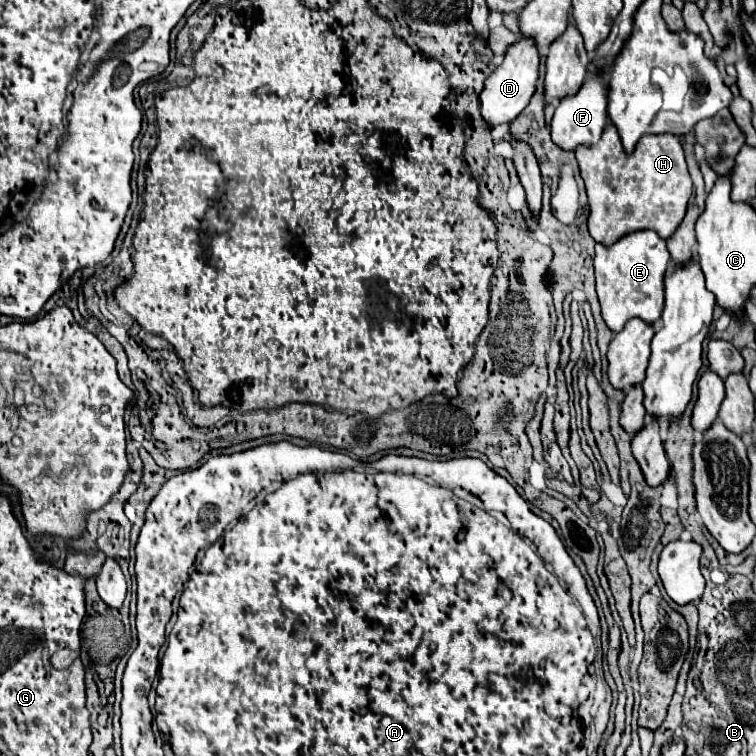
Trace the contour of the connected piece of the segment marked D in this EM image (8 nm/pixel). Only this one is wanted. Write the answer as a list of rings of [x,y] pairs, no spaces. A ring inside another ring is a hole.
[[[519,39],[509,47],[505,61],[485,79],[483,91],[479,95],[481,117],[489,129],[501,123],[511,123],[529,105],[529,99],[535,91],[537,77],[539,77],[539,53],[537,49],[533,49],[533,45],[529,45],[529,41]]]

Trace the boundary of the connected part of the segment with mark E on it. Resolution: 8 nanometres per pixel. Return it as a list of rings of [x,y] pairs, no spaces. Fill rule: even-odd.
[[[635,231],[613,243],[611,249],[595,245],[595,277],[597,295],[601,303],[601,315],[605,325],[619,333],[623,325],[639,317],[649,325],[661,319],[663,309],[663,279],[669,265],[669,251],[665,249],[665,239],[657,237],[653,231]]]

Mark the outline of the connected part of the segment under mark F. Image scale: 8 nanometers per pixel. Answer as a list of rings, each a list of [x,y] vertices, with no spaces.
[[[587,73],[585,85],[577,91],[577,97],[569,97],[569,101],[561,101],[555,109],[551,121],[551,137],[557,147],[563,151],[575,151],[579,145],[593,147],[601,139],[601,133],[607,125],[607,89],[605,89],[605,75],[601,73]]]

